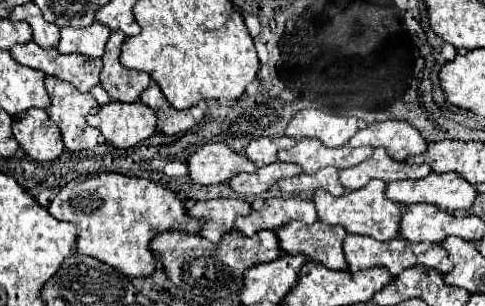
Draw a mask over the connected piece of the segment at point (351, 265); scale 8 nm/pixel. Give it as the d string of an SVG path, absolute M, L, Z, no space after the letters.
M346 235L344 239L344 257L348 263L348 271L362 271L362 269L370 269L370 267L384 267L390 271L390 275L400 275L404 269L414 267L414 265L422 265L422 267L430 267L440 271L442 275L446 275L446 271L450 271L450 257L446 255L446 251L442 251L442 247L438 243L402 243L402 239L392 239L392 241L374 241L370 237L364 235Z

